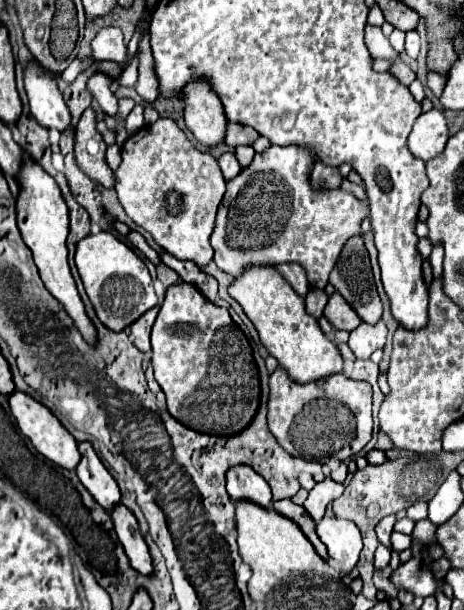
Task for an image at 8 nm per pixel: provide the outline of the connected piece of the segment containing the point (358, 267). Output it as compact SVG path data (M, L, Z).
M362 234L352 236L344 244L344 248L340 252L340 258L338 258L338 262L336 262L336 266L330 274L330 284L348 300L348 304L356 310L356 314L362 318L362 322L376 324L380 320L382 302L380 302L378 292L376 292L376 284L374 284L374 276L372 276L372 268L370 268L370 258L368 258Z

